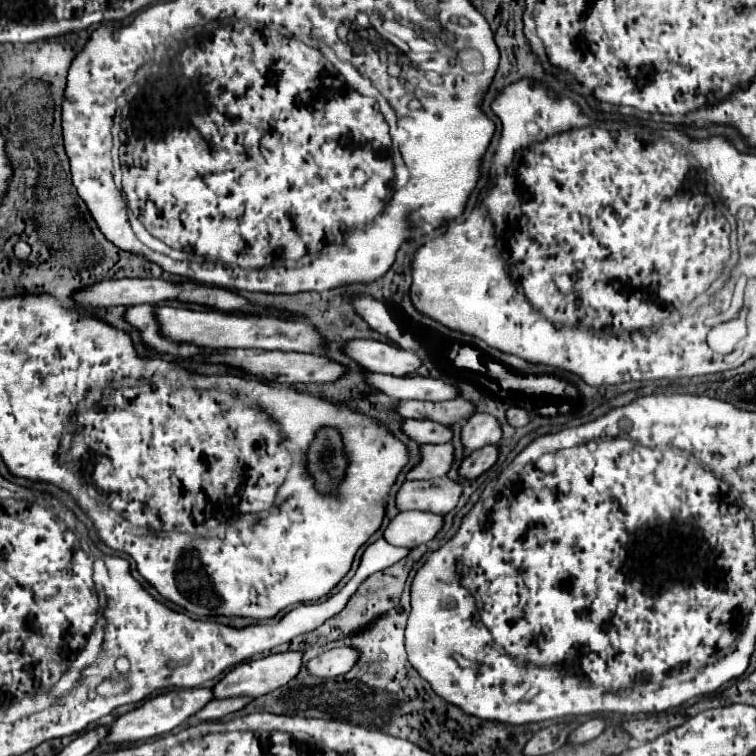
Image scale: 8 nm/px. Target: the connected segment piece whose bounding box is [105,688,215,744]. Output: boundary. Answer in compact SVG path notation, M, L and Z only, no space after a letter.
M177 688L165 694L159 694L151 700L147 700L145 704L141 704L139 708L123 714L117 718L117 722L111 726L109 736L105 738L105 742L111 744L121 744L121 742L137 742L137 740L149 740L155 736L163 736L173 732L175 728L179 728L181 724L185 724L191 716L195 716L201 708L205 708L215 696L211 696L211 688Z

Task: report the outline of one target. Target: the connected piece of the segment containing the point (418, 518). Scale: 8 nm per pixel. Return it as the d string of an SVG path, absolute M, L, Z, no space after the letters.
M413 510L413 512L399 512L385 530L385 540L393 546L407 546L417 548L427 544L437 536L443 528L445 518L441 514Z

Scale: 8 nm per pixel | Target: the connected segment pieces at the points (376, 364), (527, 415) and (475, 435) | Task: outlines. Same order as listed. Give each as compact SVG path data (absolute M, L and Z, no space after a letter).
M353 340L345 346L345 354L357 360L371 372L391 374L391 376L409 376L423 364L413 352L405 352L395 344L385 344L377 340Z
M513 406L507 410L507 420L511 426L515 428L521 428L521 426L527 426L531 422L531 412L527 412L525 408L519 408L519 406Z
M473 414L461 428L461 442L467 452L479 450L489 444L499 444L501 436L501 424L491 414Z

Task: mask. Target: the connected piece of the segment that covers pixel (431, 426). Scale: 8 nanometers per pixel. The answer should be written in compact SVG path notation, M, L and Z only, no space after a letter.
M405 420L403 430L421 444L443 444L443 442L451 442L453 438L449 426L431 420Z

